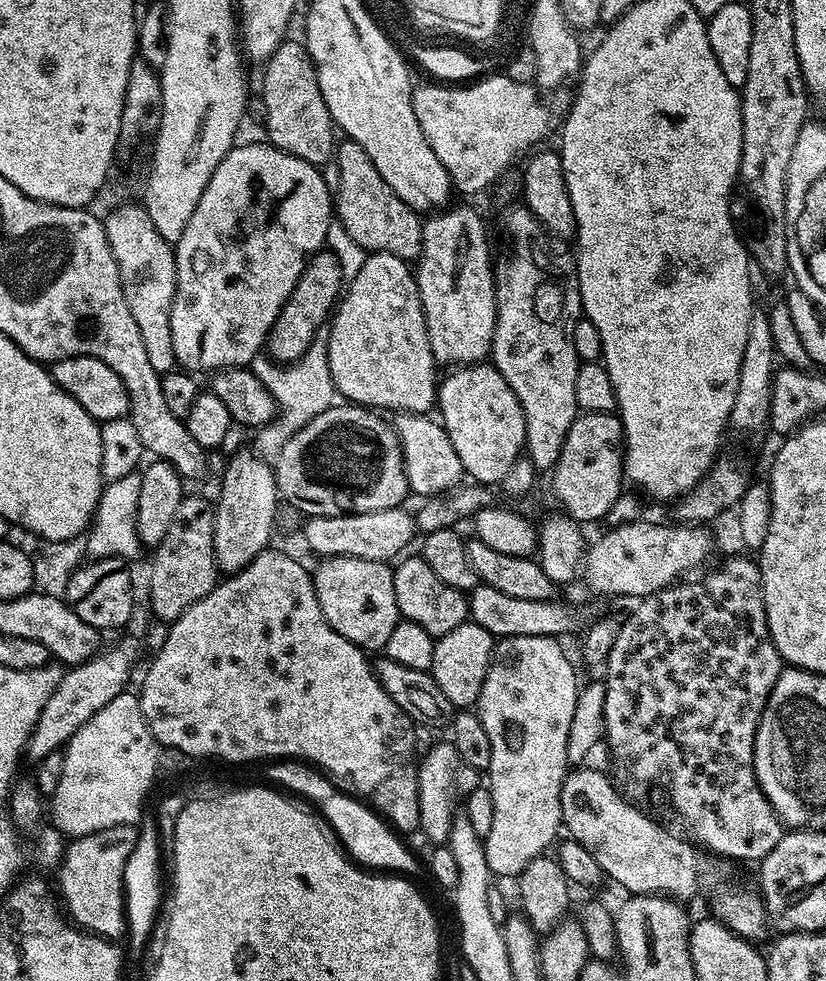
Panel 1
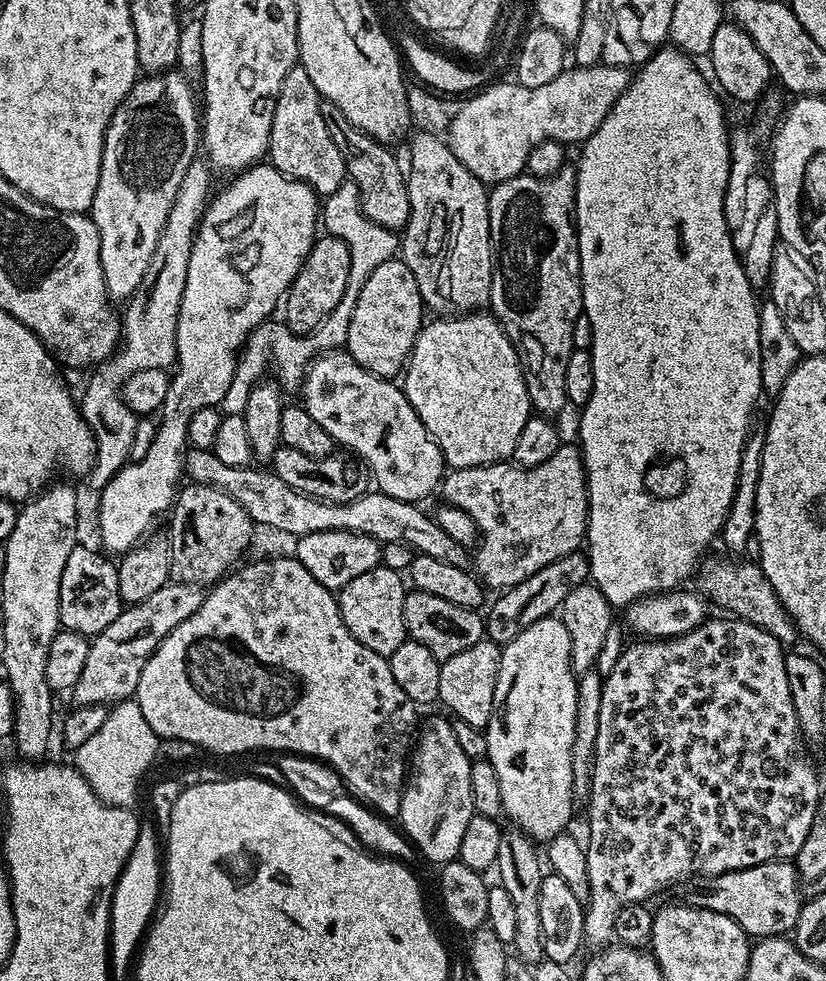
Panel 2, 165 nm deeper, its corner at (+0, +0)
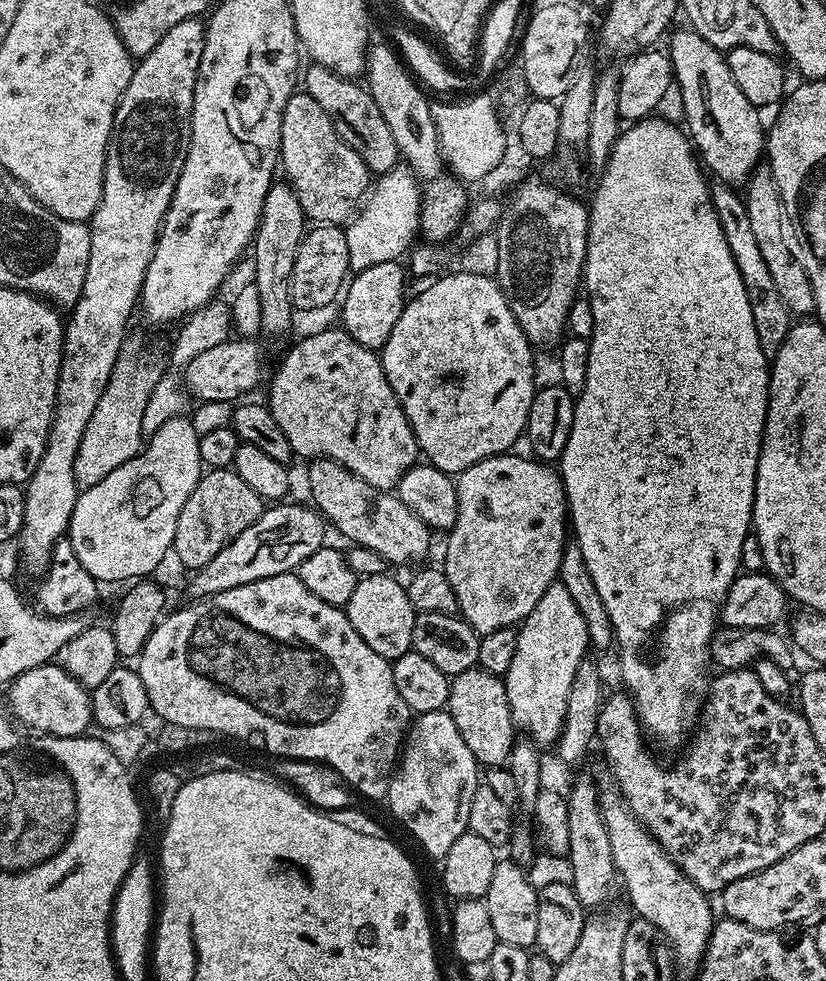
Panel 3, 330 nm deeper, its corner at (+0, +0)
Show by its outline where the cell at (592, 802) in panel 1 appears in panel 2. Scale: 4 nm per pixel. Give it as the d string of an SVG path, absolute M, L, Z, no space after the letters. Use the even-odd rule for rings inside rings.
M771 860L742 870L705 876L693 884L696 885L692 888L691 903L698 908L714 910L718 914L734 918L734 922L738 922L738 926L742 926L749 937L782 936L791 933L798 922L802 889L795 863Z

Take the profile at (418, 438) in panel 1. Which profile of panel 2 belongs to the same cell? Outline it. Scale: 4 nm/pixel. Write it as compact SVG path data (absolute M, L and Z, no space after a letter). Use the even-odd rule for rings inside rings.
M333 350L320 353L309 363L308 371L304 374L303 392L302 407L308 411L310 418L314 418L314 422L318 422L318 426L322 426L322 430L326 430L326 434L330 434L332 441L339 447L341 444L342 447L349 448L353 452L349 453L362 461L374 484L376 479L375 487L379 491L390 498L424 502L435 488L437 491L441 487L446 475L444 456L426 426L422 426L422 418L418 418L414 406L410 406L399 383L383 376L375 376L370 370L358 366L348 351Z

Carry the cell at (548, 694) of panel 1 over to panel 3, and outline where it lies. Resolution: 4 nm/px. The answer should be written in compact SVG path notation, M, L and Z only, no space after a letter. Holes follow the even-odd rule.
M551 584L538 598L536 609L519 625L517 649L508 672L502 676L513 725L537 745L552 746L559 740L566 718L566 698L570 698L574 674L589 648L586 622L574 606L574 598L570 598L566 586Z

